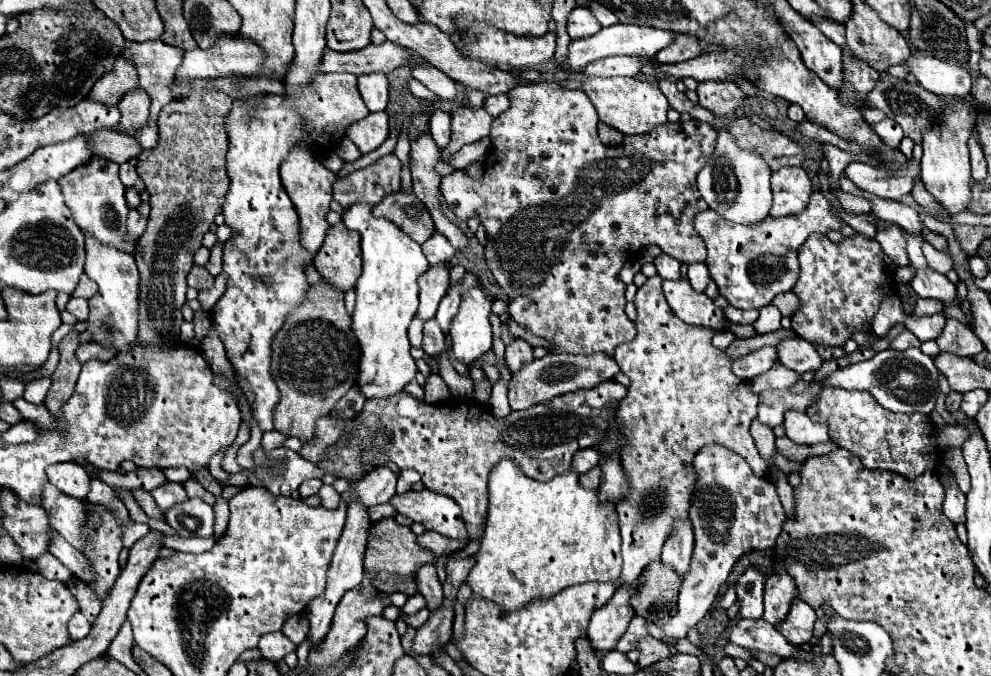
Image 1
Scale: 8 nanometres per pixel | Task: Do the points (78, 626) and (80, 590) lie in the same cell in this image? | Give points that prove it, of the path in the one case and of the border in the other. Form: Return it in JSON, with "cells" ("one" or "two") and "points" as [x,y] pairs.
{"cells":"two","points":[[80,612],[83,615],[85,615],[85,617],[92,624]]}

